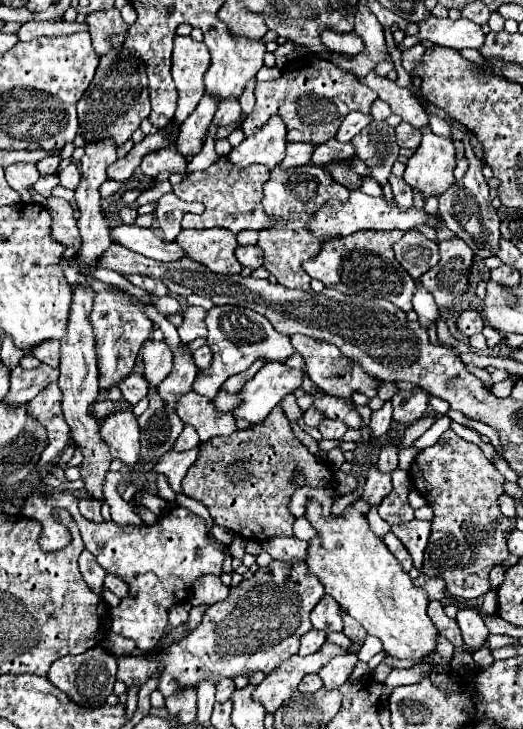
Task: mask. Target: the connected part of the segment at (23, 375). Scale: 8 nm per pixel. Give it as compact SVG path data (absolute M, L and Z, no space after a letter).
M46 364L34 370L16 366L14 370L10 370L10 392L6 394L6 404L10 408L18 408L30 402L42 388L46 388L50 382L56 382L58 376L60 372L56 368L48 368Z

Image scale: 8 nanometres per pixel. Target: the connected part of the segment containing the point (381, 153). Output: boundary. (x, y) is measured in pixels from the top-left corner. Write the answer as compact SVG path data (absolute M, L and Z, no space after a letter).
M372 122L364 128L364 132L352 138L352 144L356 148L356 158L368 166L370 178L374 178L380 186L386 186L400 150L394 128L388 126L388 122Z

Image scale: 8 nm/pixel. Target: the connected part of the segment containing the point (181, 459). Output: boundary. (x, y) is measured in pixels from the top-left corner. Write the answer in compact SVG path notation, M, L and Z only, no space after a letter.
M192 448L192 450L186 450L186 452L168 450L164 456L160 456L154 470L166 474L170 486L174 488L174 492L180 492L182 478L186 476L190 464L196 460L196 454L198 454L198 448Z

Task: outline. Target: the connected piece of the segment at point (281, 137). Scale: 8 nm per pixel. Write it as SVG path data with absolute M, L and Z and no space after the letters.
M272 116L254 136L244 138L240 146L232 148L226 156L234 168L248 168L252 164L264 164L274 168L284 158L286 150L286 126L280 116Z

